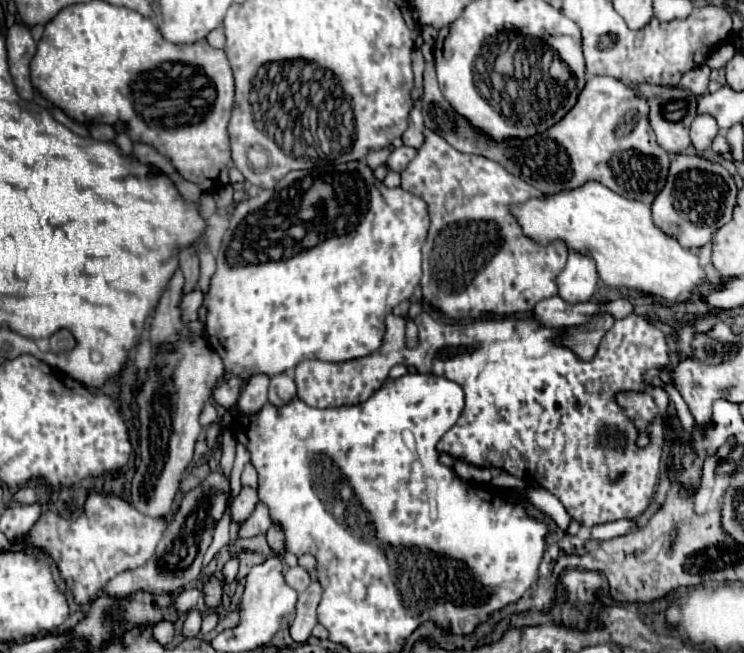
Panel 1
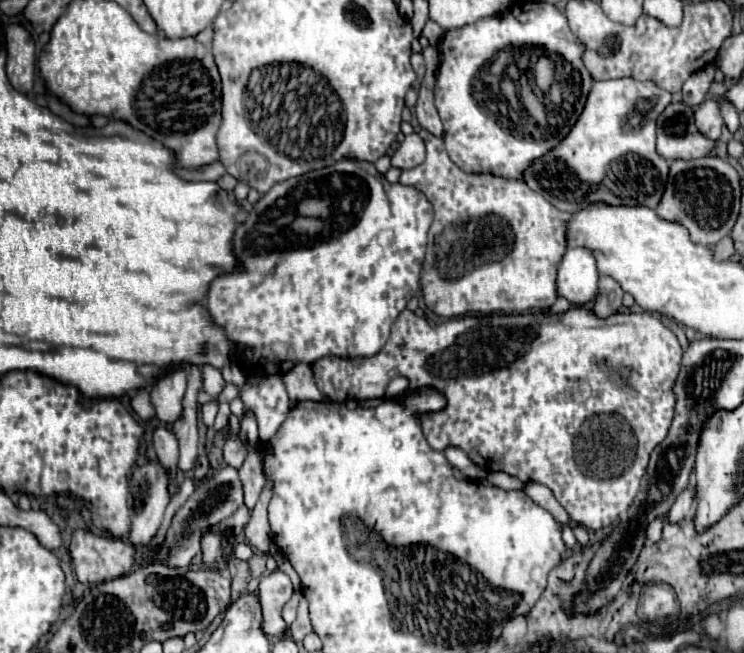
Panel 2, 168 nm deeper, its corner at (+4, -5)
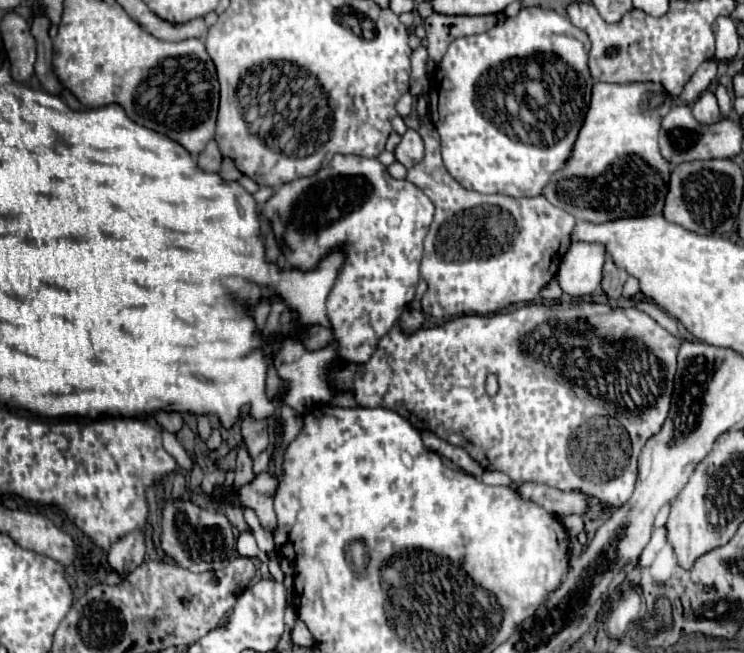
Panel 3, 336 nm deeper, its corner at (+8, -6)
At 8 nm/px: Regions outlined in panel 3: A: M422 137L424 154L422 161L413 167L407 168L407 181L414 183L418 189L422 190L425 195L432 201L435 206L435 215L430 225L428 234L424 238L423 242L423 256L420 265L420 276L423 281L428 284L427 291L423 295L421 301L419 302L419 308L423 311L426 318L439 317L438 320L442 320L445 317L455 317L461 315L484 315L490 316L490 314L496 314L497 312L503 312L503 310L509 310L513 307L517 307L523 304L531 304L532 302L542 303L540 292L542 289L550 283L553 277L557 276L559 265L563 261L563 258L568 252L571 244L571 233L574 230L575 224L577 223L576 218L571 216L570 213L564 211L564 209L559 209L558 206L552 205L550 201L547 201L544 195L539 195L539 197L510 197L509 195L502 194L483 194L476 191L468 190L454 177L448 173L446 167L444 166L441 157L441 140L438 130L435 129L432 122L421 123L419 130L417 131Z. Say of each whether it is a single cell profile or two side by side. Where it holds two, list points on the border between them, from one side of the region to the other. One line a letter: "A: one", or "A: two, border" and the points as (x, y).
A: one

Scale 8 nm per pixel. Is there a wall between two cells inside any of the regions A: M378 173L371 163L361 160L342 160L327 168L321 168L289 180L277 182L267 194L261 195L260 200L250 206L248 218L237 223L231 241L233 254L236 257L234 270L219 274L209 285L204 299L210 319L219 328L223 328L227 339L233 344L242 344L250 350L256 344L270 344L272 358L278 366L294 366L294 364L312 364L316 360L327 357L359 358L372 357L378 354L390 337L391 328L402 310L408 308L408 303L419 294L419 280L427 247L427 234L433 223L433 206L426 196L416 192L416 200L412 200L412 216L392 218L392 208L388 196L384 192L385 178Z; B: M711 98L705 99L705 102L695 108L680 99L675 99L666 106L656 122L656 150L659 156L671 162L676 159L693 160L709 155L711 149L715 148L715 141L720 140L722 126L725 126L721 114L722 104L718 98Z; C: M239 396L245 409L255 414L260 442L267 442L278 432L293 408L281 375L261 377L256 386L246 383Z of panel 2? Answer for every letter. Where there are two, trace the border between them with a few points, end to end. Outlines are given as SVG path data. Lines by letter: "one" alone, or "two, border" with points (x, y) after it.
A: one
B: two, border (694, 108), (695, 127), (708, 139), (714, 141)
C: one

